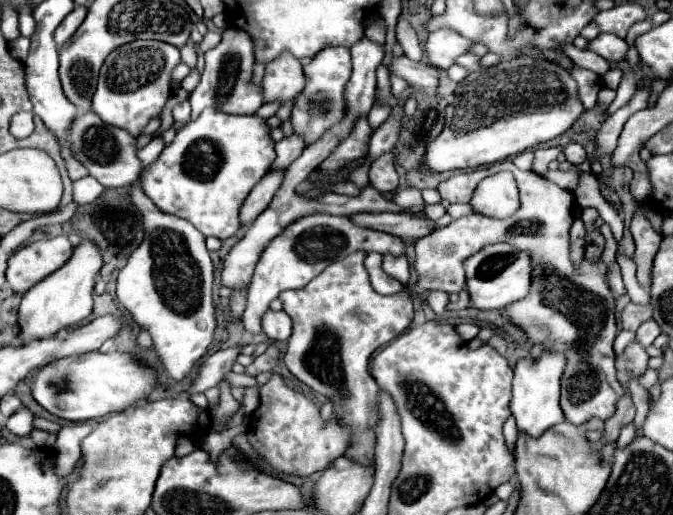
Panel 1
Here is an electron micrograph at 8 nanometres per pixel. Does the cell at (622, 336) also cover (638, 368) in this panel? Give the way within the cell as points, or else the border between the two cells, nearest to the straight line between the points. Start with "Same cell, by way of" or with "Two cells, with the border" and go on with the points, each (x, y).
Two cells, with the border (616, 358), (623, 357), (623, 354), (624, 352), (626, 352), (627, 347), (629, 347), (629, 345), (632, 345), (636, 340)

